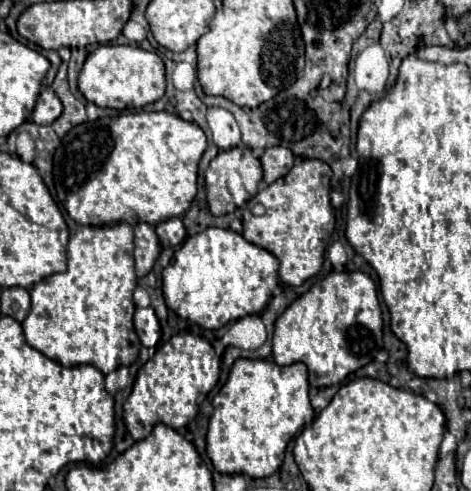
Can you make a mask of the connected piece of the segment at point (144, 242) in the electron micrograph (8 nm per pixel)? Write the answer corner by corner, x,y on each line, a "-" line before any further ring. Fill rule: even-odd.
149,223
135,225
135,251
133,251
133,255
135,255
135,267
137,267
139,277
143,277
151,271
159,253
161,253
161,243
155,233
155,227

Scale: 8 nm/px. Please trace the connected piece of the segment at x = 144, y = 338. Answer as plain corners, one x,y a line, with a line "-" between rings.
145,307
145,309
135,311
135,329
137,329
137,335
145,347
157,345
157,341
161,337
161,327
159,327
153,307

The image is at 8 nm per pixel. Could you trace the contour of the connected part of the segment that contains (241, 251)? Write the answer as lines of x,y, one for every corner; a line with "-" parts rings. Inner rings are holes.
209,227
185,239
162,272
162,292
169,309
183,319
216,330
229,321
261,313
279,283
279,261
267,249
245,241
231,229

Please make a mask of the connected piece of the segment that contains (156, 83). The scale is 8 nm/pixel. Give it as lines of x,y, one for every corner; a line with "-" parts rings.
99,45
85,59
79,73
79,91
97,107
139,109
165,95
165,65
151,51
133,45

